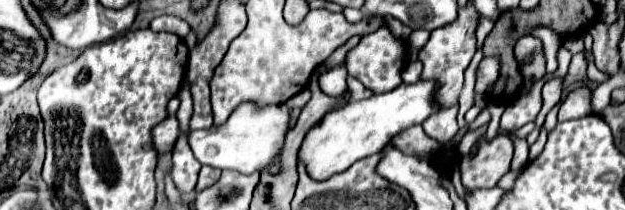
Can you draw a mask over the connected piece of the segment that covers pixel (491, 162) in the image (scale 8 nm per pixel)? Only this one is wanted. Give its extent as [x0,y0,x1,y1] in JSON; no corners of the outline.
[461,135,513,189]

